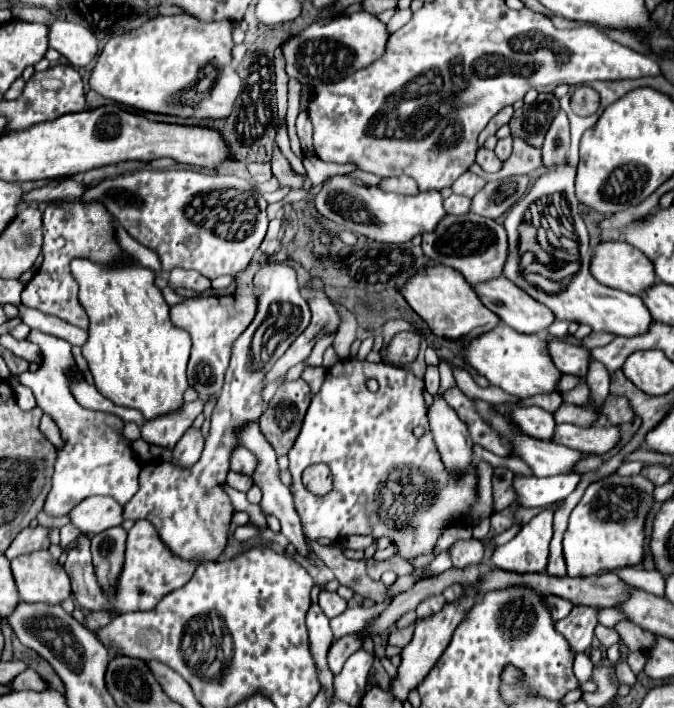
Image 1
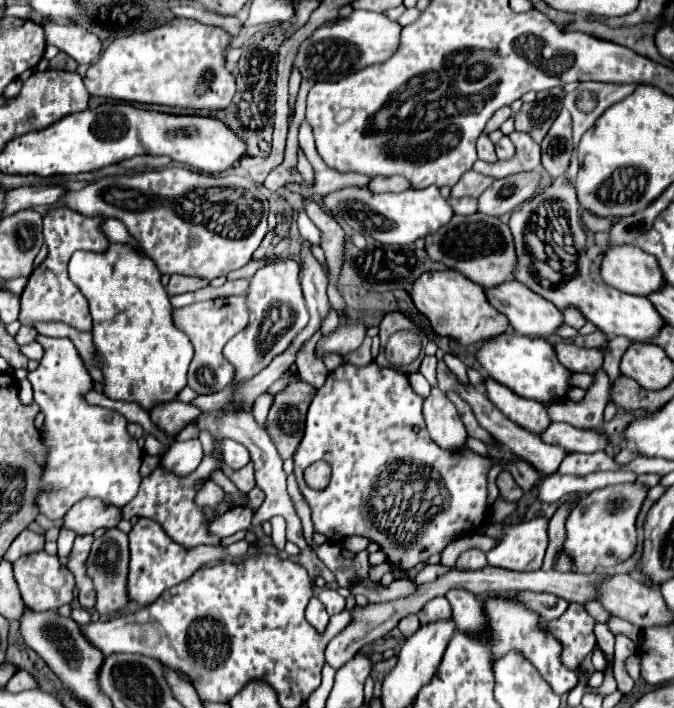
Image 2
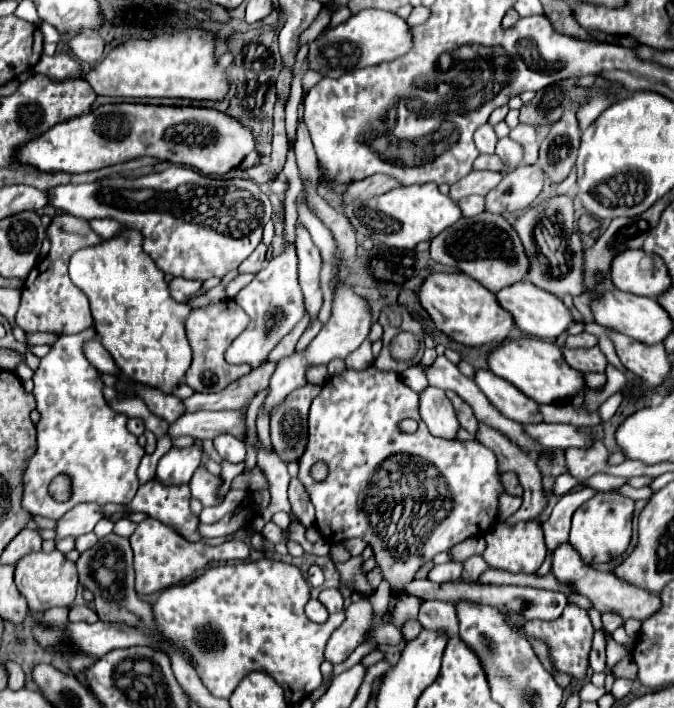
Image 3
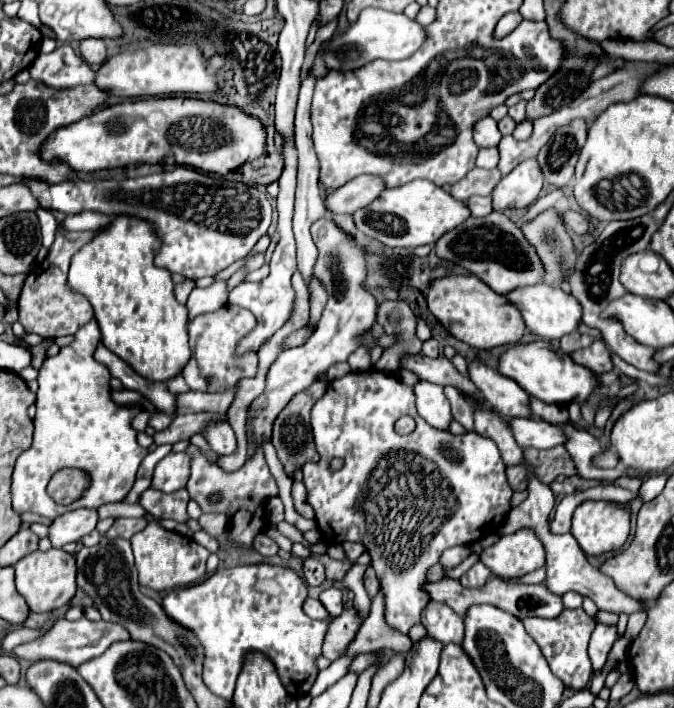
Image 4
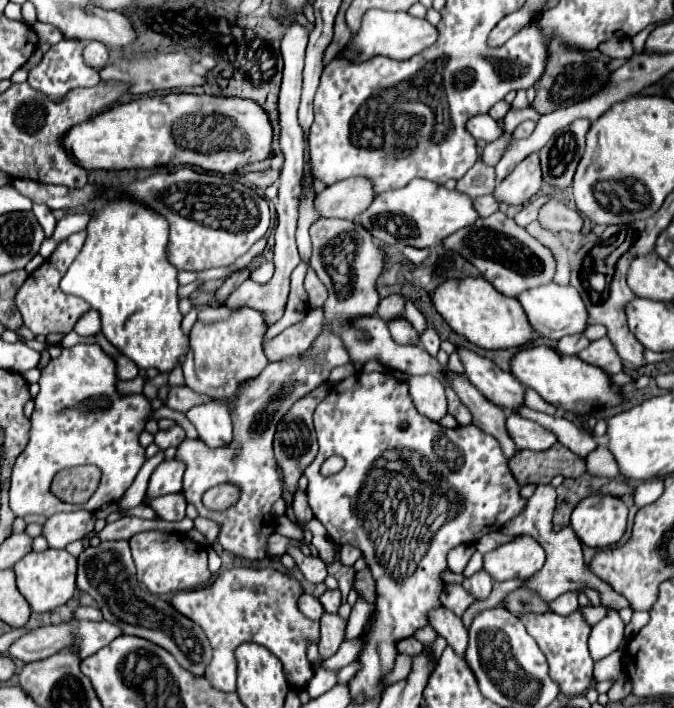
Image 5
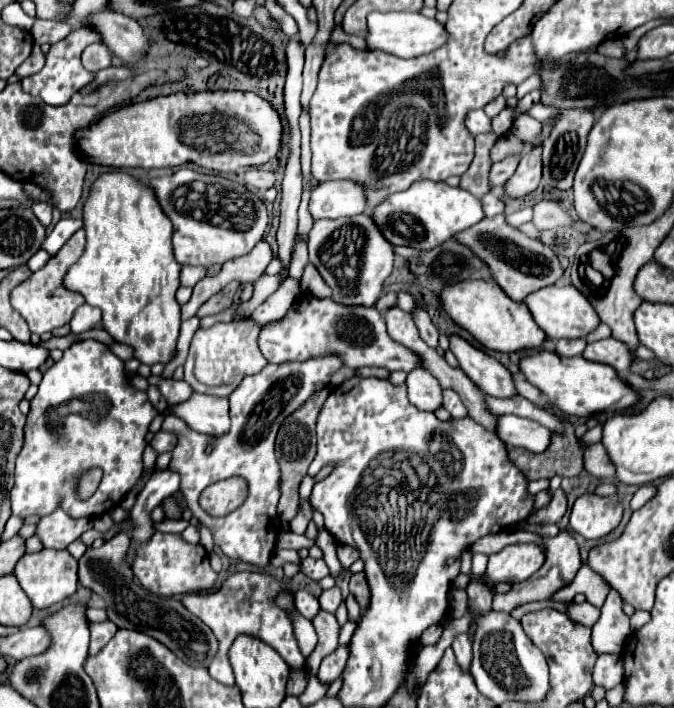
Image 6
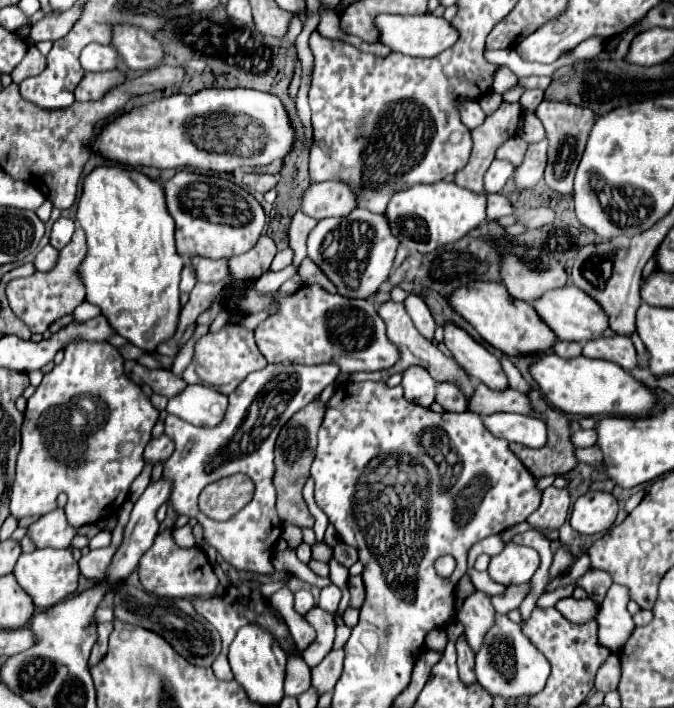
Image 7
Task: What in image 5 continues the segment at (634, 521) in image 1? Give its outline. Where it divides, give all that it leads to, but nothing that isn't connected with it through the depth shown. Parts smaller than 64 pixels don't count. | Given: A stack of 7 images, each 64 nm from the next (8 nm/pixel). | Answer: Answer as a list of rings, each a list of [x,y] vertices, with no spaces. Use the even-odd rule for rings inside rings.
[[[586,496],[572,510],[572,530],[590,548],[610,548],[626,532],[628,508],[614,496]]]

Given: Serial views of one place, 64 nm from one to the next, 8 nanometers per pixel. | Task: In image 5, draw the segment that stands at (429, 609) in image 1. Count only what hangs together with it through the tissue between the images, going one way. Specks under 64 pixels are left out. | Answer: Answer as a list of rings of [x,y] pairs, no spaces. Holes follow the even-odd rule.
[[[438,606],[436,610],[428,612],[428,624],[434,628],[438,636],[442,636],[456,650],[456,654],[464,656],[468,634],[466,634],[466,628],[460,616],[456,616],[446,606]]]

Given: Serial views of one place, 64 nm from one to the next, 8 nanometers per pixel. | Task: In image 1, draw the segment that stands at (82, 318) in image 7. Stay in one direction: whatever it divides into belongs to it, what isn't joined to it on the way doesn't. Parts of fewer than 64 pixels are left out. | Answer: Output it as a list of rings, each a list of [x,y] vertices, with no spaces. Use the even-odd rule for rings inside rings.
[[[30,330],[26,340],[40,346],[42,364],[36,372],[22,372],[18,382],[32,390],[36,404],[42,408],[42,412],[52,416],[66,442],[64,448],[58,450],[52,492],[46,498],[44,512],[50,516],[66,516],[76,504],[90,496],[112,496],[120,504],[126,504],[138,490],[140,462],[132,452],[132,442],[124,440],[122,436],[124,422],[112,414],[98,414],[78,406],[70,392],[70,380],[64,374],[66,368],[74,366],[70,352],[72,346],[68,342],[40,330]]]

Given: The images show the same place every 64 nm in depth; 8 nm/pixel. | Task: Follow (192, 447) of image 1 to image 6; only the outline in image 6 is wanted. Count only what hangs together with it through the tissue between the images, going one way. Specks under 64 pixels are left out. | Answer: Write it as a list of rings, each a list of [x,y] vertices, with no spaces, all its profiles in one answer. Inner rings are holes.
[[[164,468],[164,470],[154,470],[150,480],[146,482],[146,486],[142,488],[142,492],[138,494],[138,502],[136,506],[132,508],[130,516],[136,524],[134,532],[132,532],[132,546],[130,546],[130,560],[134,558],[134,548],[136,548],[136,542],[144,542],[150,538],[150,534],[154,534],[154,528],[152,528],[152,520],[150,520],[150,512],[152,508],[156,508],[164,498],[176,494],[180,488],[180,476],[178,472],[170,470],[170,468]]]

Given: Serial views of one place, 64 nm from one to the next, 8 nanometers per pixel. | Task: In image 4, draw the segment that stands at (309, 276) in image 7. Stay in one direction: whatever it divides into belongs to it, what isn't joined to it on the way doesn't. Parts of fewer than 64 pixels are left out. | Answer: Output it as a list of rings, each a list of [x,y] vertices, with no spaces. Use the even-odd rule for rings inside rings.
[[[314,278],[312,280],[312,286],[310,288],[314,288],[314,294],[312,294],[312,298],[310,298],[310,326],[312,328],[316,328],[316,324],[318,324],[318,320],[320,320],[320,314],[322,314],[322,310],[324,310],[324,306],[326,306],[326,300],[328,300],[328,294],[326,294],[326,290],[322,288],[322,284],[318,282],[318,278]]]

